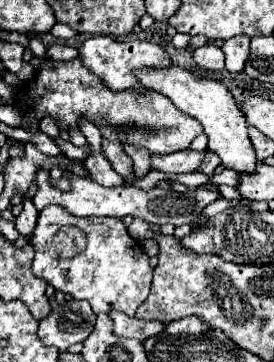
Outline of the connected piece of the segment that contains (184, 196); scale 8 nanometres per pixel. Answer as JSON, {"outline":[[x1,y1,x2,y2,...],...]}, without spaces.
{"outline":[[39,171,37,173,37,193,33,197,33,205,37,207,37,211,45,209,47,205,55,203,65,207,69,213,79,215,79,217,125,217,125,215,133,215,143,219,145,223,155,223,155,225,165,225,165,223,173,223,183,225,183,223,193,223,195,217,201,213,201,209,205,205,209,205,211,201,215,201,219,197,217,191,207,191,203,187,197,189,189,189,187,193,177,193,177,191,163,191,163,189,151,189,151,191,143,191,137,187,129,187,129,185,119,185,119,187,103,187,97,181,89,179,89,177,79,177,71,171,65,171,63,177,71,183,69,191,61,191,51,183,51,177,47,171]]}

